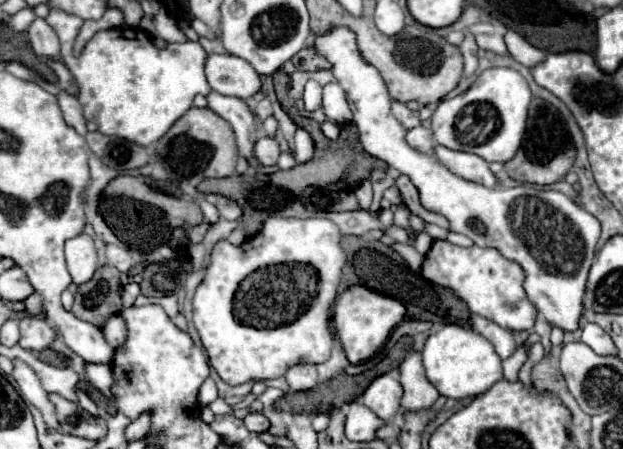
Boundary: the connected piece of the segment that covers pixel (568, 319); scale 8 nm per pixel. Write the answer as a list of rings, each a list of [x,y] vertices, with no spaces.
[[[333,26],[329,32],[321,34],[311,30],[307,44],[331,62],[331,72],[347,94],[353,124],[359,128],[365,152],[385,160],[401,174],[407,174],[419,190],[421,204],[427,210],[443,214],[449,220],[451,230],[473,238],[481,248],[495,248],[505,258],[517,262],[525,270],[523,288],[537,308],[539,318],[565,332],[575,332],[583,314],[587,272],[601,234],[599,220],[555,190],[539,190],[535,186],[485,188],[453,176],[437,164],[433,156],[407,146],[405,128],[391,114],[391,98],[385,90],[385,82],[377,68],[359,52],[357,36],[351,28]]]

